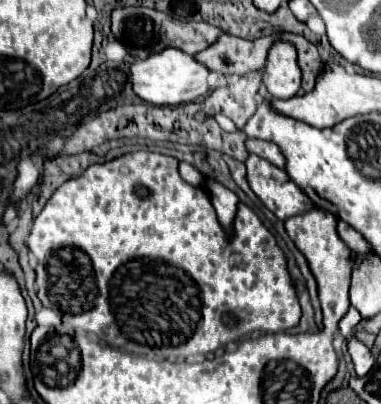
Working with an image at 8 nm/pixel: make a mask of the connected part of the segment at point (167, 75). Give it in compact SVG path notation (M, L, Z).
M165 49L143 61L135 61L129 67L129 79L133 91L139 99L153 105L181 105L197 101L207 91L207 67L197 63L193 55L187 55L179 49Z

